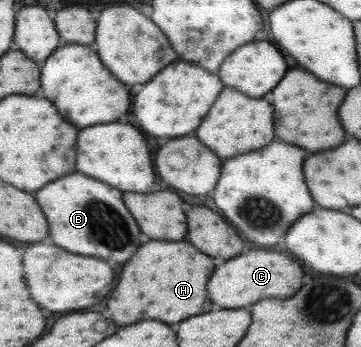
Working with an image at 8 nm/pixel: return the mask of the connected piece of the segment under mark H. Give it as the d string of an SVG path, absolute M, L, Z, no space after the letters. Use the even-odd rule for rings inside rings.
M148 241L136 249L136 253L124 263L116 287L108 297L106 309L110 309L110 319L118 325L130 325L140 319L158 319L164 323L178 323L186 317L210 311L212 303L206 295L206 281L212 273L212 259L186 241Z

